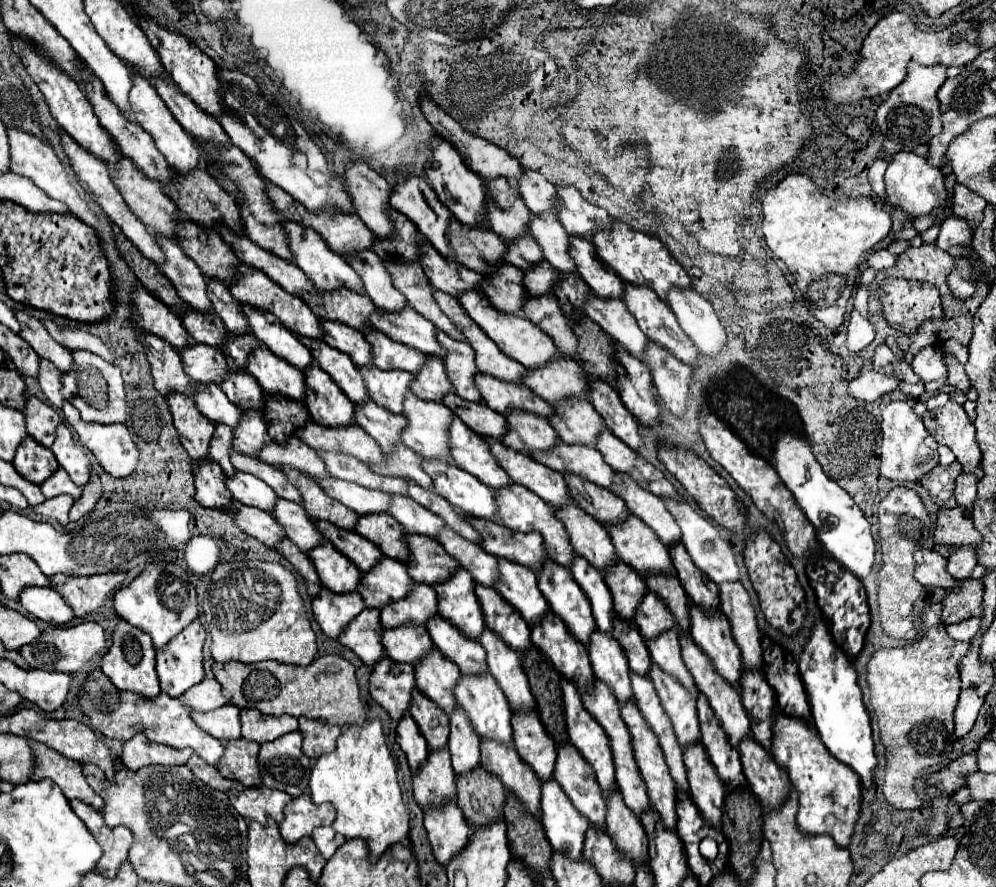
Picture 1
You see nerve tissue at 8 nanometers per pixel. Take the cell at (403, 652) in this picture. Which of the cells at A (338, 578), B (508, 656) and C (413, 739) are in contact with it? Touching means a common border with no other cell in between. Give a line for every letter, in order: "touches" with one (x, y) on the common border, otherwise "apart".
A: apart
B: apart
C: apart

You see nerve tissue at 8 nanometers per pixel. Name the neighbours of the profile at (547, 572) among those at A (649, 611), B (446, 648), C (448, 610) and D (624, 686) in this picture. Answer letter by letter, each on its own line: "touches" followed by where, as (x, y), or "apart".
A: apart
B: apart
C: apart
D: touches (589, 636)

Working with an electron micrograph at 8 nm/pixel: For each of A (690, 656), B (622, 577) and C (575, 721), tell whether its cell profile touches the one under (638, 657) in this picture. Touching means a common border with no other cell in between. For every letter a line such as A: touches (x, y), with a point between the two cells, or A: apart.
A: apart
B: touches (621, 617)
C: apart

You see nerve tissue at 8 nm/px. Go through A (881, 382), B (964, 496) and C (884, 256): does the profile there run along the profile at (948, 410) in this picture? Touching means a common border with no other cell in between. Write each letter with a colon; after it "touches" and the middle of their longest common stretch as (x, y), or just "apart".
A: apart
B: touches (969, 472)
C: apart

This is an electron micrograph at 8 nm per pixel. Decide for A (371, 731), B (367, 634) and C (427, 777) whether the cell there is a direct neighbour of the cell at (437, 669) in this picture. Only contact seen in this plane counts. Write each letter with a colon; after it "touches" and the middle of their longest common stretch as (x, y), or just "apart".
A: apart
B: apart
C: apart

